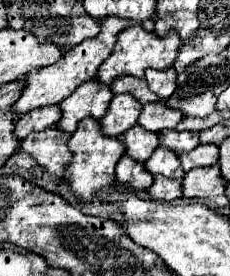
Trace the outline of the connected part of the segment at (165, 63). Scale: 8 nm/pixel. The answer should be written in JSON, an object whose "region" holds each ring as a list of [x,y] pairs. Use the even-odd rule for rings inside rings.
{"region":[[[139,24],[137,26],[129,26],[125,28],[115,44],[115,50],[111,52],[111,56],[99,66],[97,72],[97,80],[101,84],[111,84],[117,76],[135,76],[135,78],[143,78],[143,72],[147,68],[157,68],[157,70],[167,70],[173,66],[177,50],[181,46],[181,40],[177,38],[177,34],[167,34],[165,38],[155,36],[153,32],[143,30]]]}

